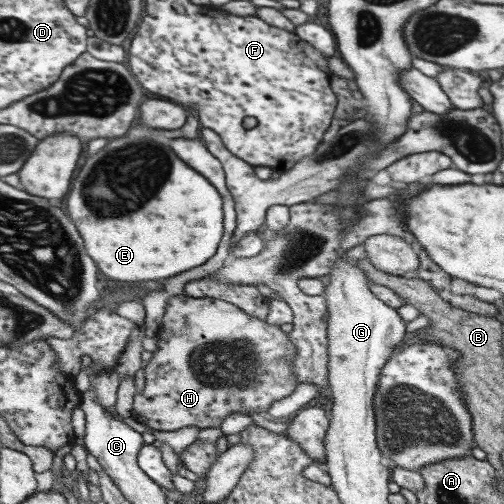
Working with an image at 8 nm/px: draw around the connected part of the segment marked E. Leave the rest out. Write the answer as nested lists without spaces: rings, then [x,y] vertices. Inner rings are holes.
[[[148,135],[111,138],[101,152],[95,153],[81,167],[72,184],[73,194],[69,194],[67,202],[69,216],[77,222],[97,266],[115,280],[143,282],[177,276],[211,260],[223,240],[221,194],[210,180],[181,159],[168,141]]]

